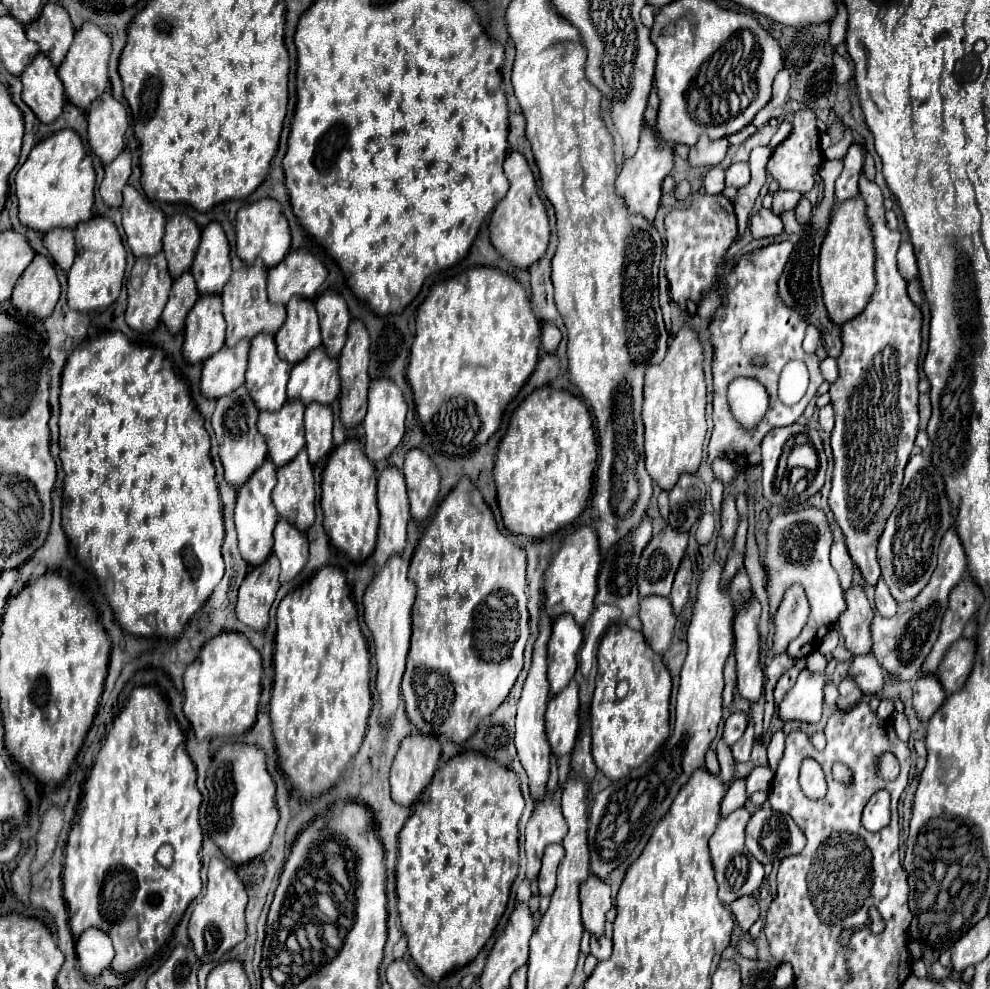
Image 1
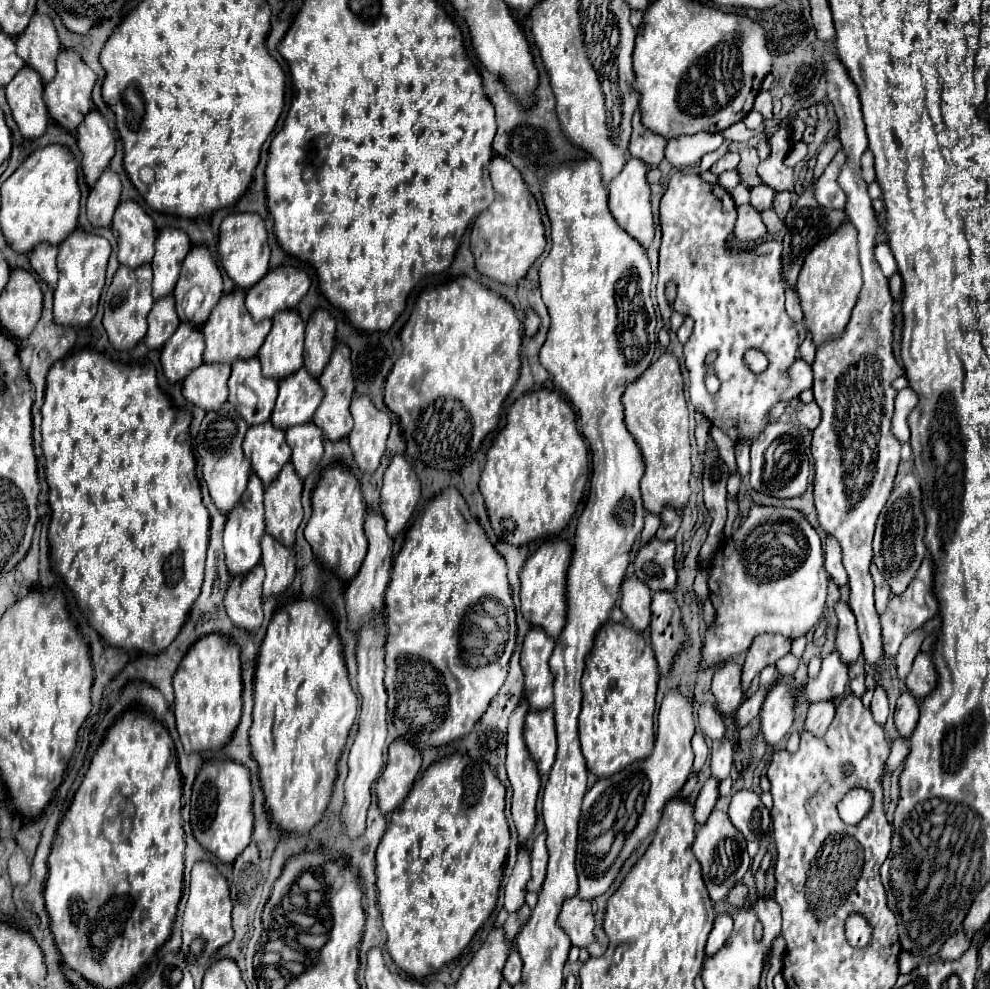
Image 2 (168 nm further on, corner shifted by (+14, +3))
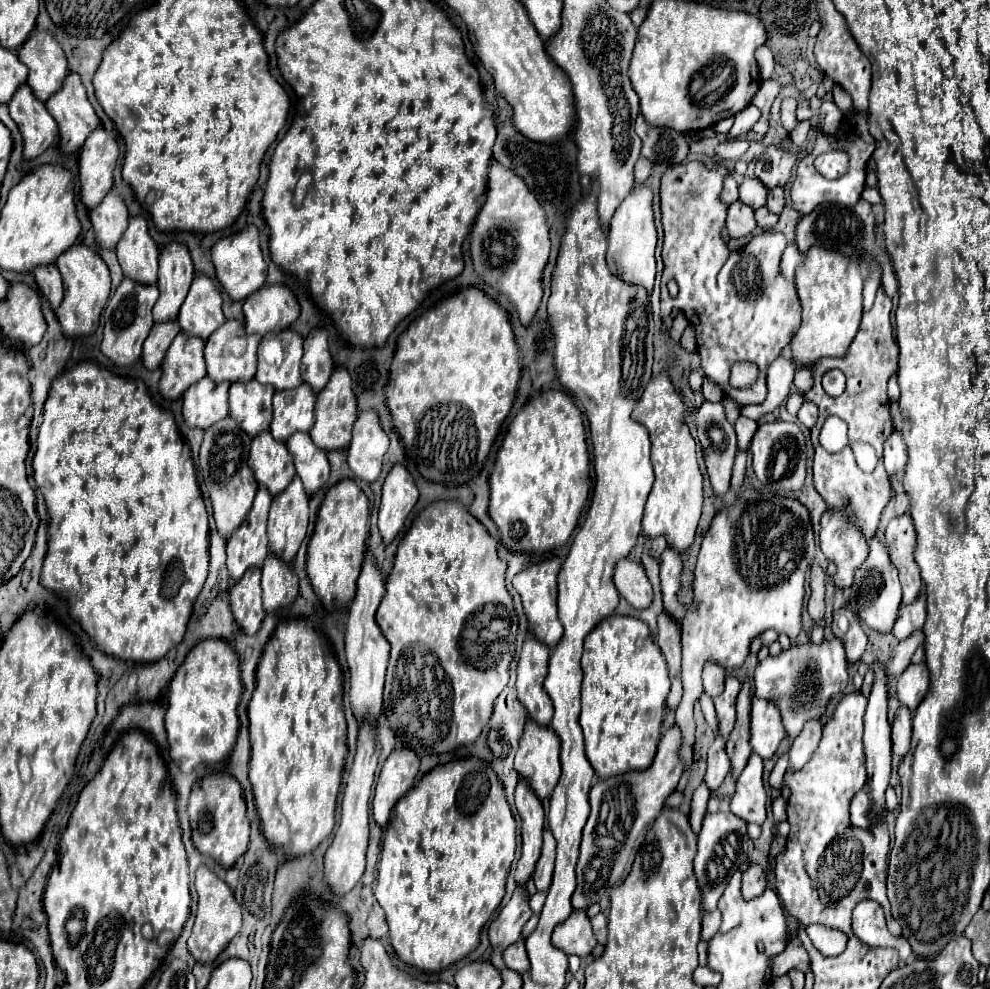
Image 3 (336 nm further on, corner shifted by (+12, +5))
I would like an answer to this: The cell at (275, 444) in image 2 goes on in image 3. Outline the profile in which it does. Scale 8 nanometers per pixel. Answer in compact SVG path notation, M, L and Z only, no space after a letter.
M268 431L252 439L248 465L256 481L264 485L270 491L270 495L278 495L280 491L284 491L296 475L294 463L292 463L292 457L288 455L286 445L276 441Z

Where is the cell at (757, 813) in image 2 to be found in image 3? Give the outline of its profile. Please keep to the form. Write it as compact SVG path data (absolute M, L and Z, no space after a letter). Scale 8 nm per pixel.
M752 753L736 781L736 793L732 797L730 809L746 823L762 825L766 819L766 789L762 783L762 769L762 757Z

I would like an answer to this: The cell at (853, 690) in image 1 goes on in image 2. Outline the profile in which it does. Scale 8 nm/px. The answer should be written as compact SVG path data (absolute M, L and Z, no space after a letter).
M816 701L808 709L806 729L812 731L814 735L822 735L822 733L826 733L832 719L834 719L834 703L832 701Z

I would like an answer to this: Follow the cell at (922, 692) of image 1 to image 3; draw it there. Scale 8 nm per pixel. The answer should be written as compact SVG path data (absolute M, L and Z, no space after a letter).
M900 707L892 721L892 753L904 757L910 749L910 737L912 737L912 713L906 707Z

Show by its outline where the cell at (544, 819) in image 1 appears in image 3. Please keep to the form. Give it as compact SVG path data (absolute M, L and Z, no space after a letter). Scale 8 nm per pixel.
M516 887L516 893L508 901L508 905L500 911L500 915L490 923L490 929L488 929L488 937L494 949L490 955L490 963L498 971L506 967L502 961L502 951L520 939L522 927L530 917L532 917L532 911L528 907L528 891L524 887Z

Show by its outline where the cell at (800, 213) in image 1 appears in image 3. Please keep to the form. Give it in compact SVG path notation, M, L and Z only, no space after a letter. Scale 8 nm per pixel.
M776 187L776 189L768 189L768 199L766 199L766 207L780 215L782 209L784 209L784 189L782 187Z

